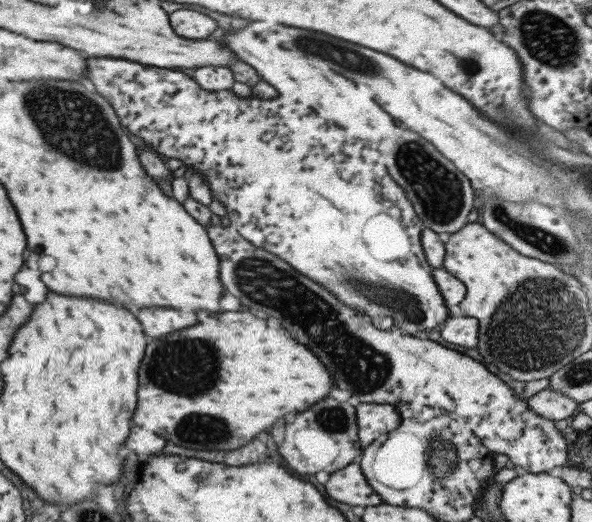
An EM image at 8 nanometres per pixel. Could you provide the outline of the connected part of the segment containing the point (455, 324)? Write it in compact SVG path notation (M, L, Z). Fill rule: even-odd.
M449 314L449 317L440 323L438 337L447 343L471 349L477 343L477 324L471 317Z

